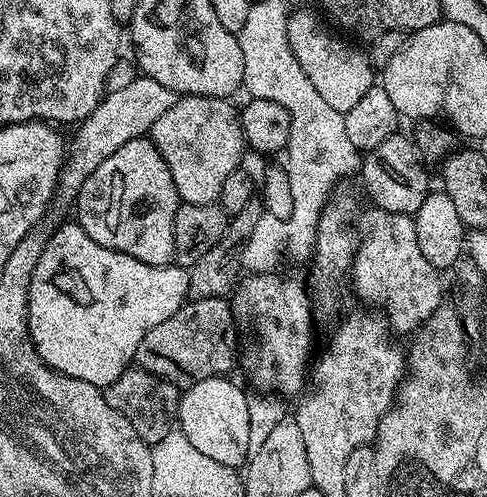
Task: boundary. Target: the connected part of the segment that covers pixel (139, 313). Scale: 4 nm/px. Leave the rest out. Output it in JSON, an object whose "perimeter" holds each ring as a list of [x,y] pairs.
{"perimeter":[[[77,222],[63,224],[47,236],[41,262],[37,262],[37,270],[33,270],[27,303],[27,329],[37,354],[54,372],[69,378],[81,378],[81,382],[104,389],[126,368],[132,367],[141,338],[185,303],[190,286],[188,269],[149,266],[129,254],[121,254],[93,242]]]}

